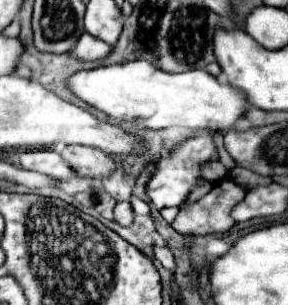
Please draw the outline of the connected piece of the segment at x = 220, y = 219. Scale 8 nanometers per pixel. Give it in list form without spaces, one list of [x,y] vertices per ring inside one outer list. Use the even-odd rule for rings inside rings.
[[[230,176],[216,182],[214,188],[196,204],[182,208],[172,222],[180,234],[214,234],[226,232],[235,224],[230,210],[242,200],[242,186]]]

